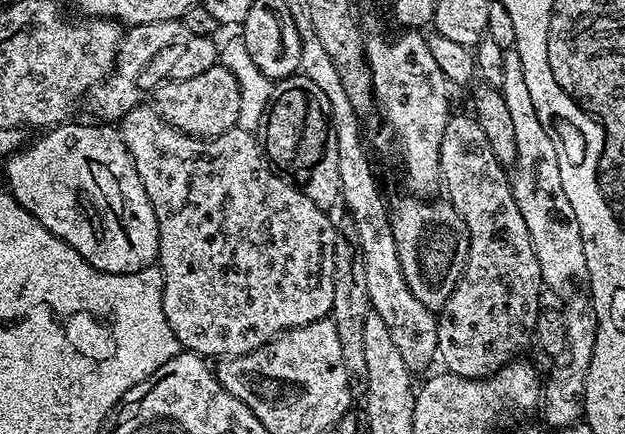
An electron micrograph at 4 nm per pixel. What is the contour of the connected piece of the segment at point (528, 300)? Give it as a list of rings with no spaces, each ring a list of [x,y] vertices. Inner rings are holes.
[[[455,113],[449,117],[440,147],[440,172],[449,201],[459,210],[467,224],[471,238],[468,261],[464,267],[458,286],[450,298],[439,309],[438,346],[439,359],[444,359],[443,367],[457,376],[483,378],[505,368],[521,355],[528,334],[535,329],[536,319],[542,309],[540,302],[540,263],[537,251],[530,240],[530,232],[525,218],[518,210],[513,196],[511,179],[505,165],[498,162],[490,145],[490,138],[473,115]]]

